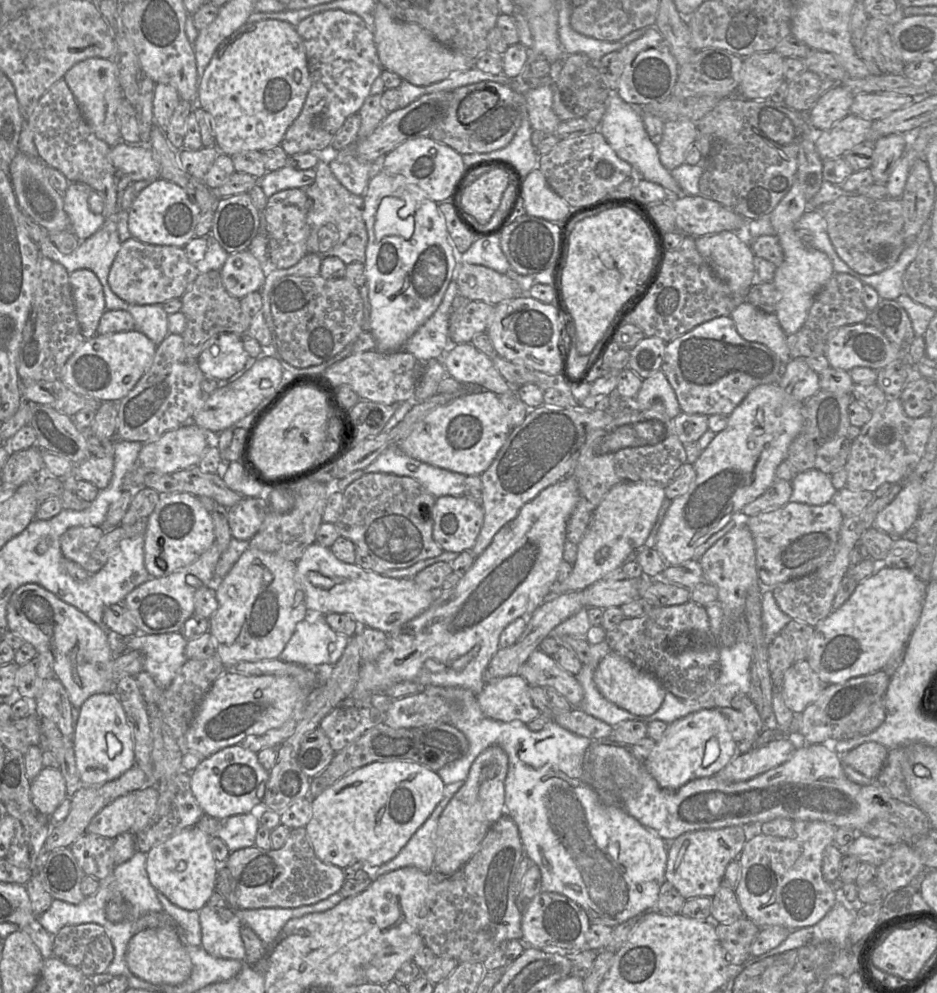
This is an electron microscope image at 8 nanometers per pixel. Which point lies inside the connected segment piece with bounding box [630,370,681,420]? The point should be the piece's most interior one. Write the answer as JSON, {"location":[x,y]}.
{"location":[657,386]}

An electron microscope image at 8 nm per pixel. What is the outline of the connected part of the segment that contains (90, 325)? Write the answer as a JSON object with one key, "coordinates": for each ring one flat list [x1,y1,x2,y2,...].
{"coordinates":[[89,269,69,274,76,317,85,339,97,335,100,318,106,311,102,284]]}

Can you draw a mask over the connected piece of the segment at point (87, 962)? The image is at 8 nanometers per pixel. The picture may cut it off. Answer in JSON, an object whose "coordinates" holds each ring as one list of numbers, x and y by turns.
{"coordinates":[[71,925,54,935,53,957,92,977,106,972,114,958,114,947,101,925]]}

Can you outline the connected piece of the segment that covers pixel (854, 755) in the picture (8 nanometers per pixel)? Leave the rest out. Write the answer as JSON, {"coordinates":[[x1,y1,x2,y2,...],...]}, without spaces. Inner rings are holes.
{"coordinates":[[865,742,845,754,839,754,846,763,870,779,876,779,886,764,889,749,877,742]]}

